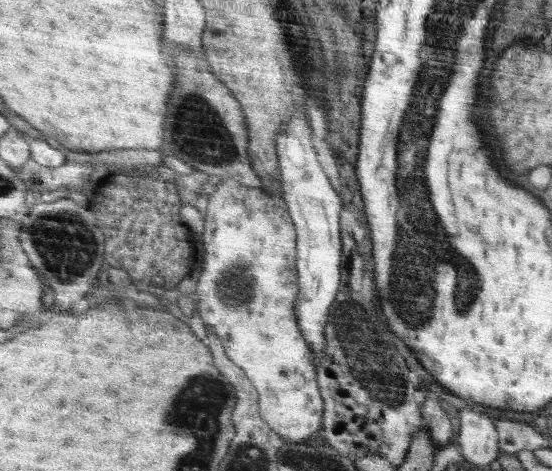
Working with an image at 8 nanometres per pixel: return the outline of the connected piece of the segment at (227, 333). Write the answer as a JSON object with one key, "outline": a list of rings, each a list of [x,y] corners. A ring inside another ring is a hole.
{"outline":[[[223,178],[216,184],[215,192],[209,196],[204,220],[204,230],[200,239],[204,250],[204,265],[201,267],[196,289],[196,308],[199,317],[203,319],[209,333],[213,333],[221,340],[228,358],[245,372],[253,388],[260,391],[261,417],[264,418],[264,422],[288,443],[303,441],[315,431],[323,429],[325,405],[316,374],[316,353],[301,336],[293,312],[293,303],[298,293],[295,229],[291,225],[289,213],[285,211],[283,217],[283,209],[275,207],[275,203],[261,191],[261,188]]]}

